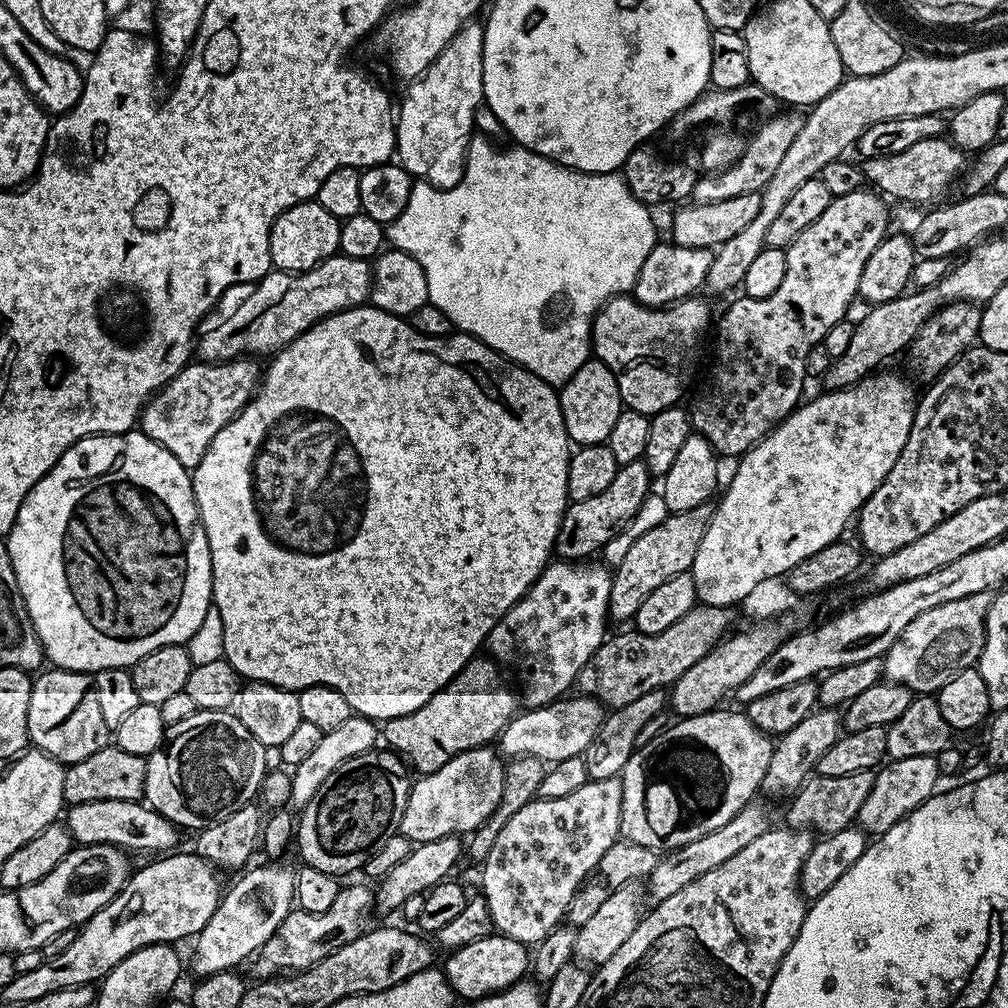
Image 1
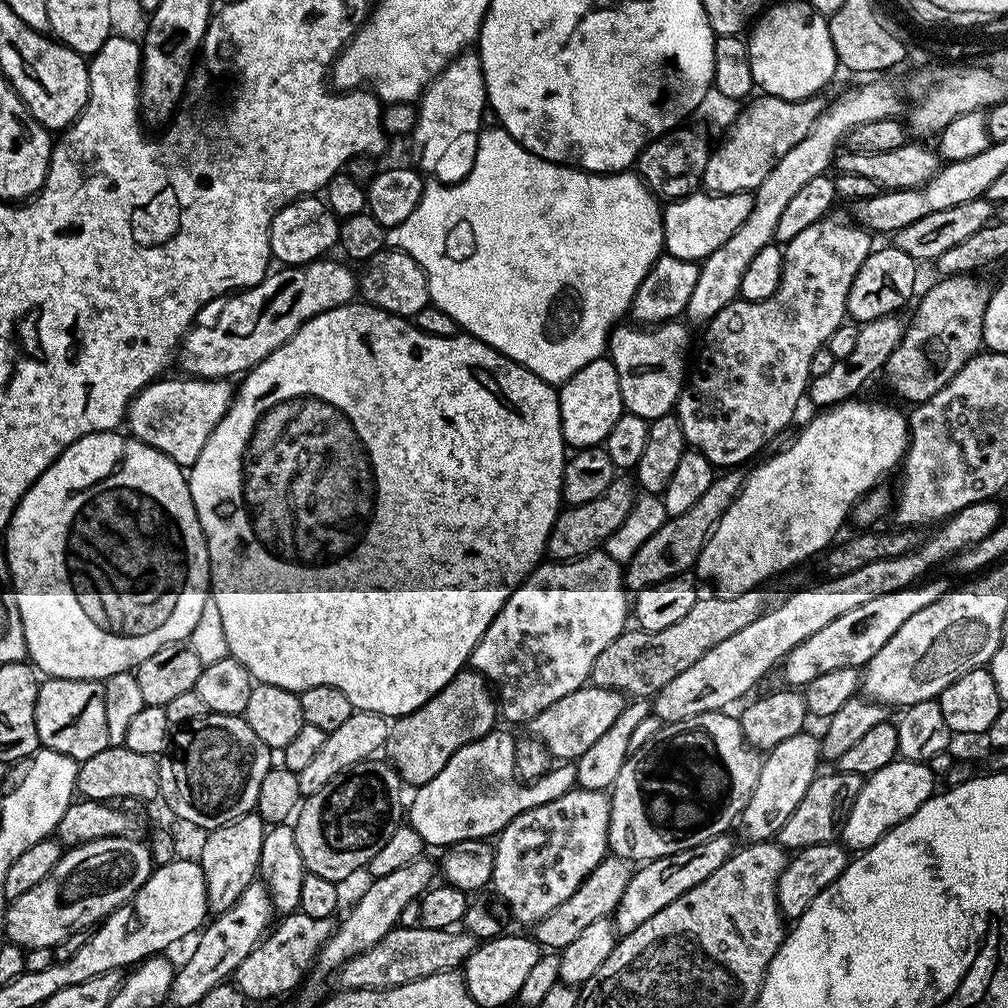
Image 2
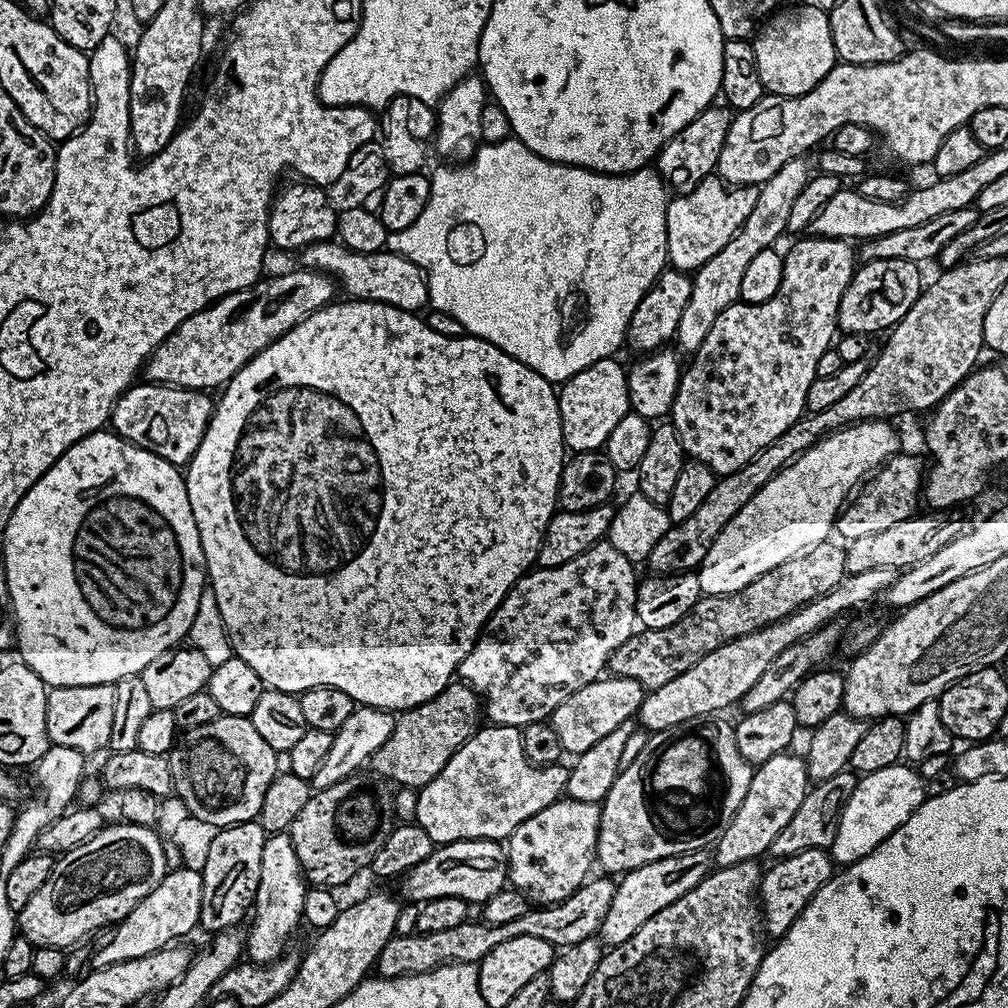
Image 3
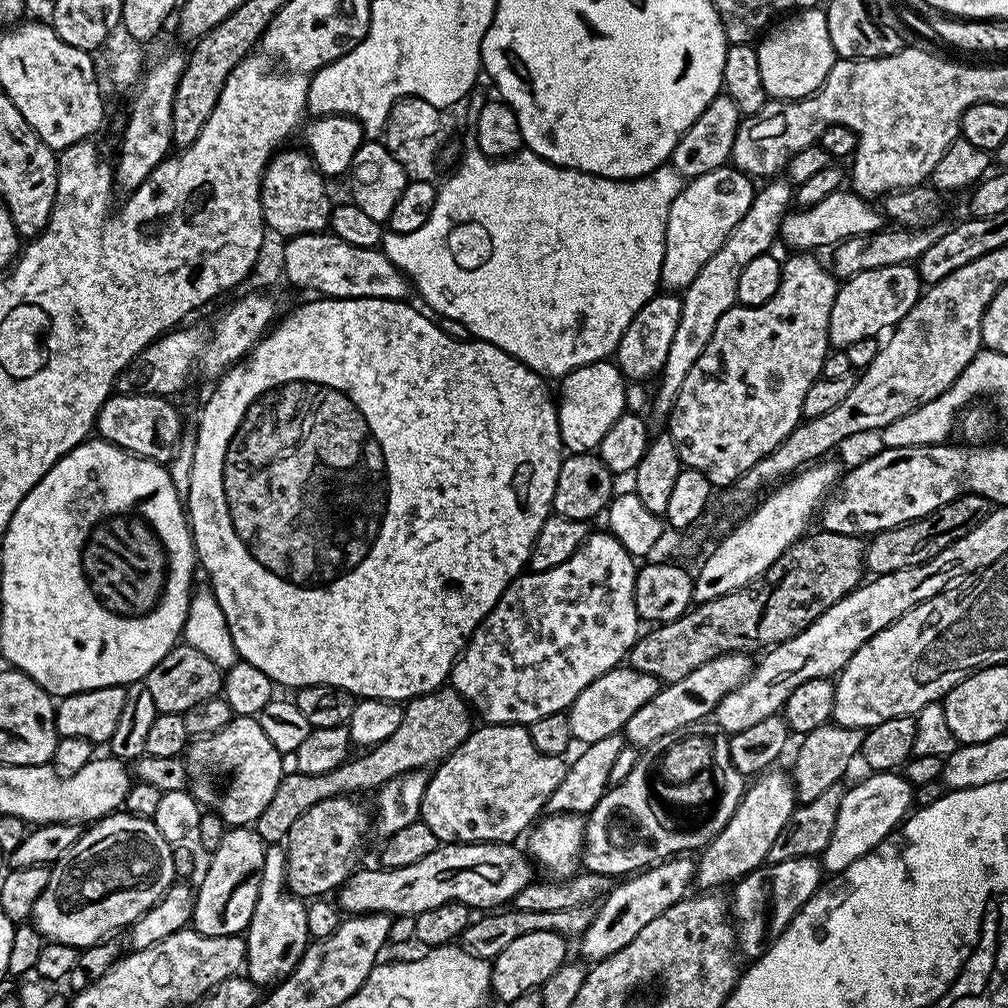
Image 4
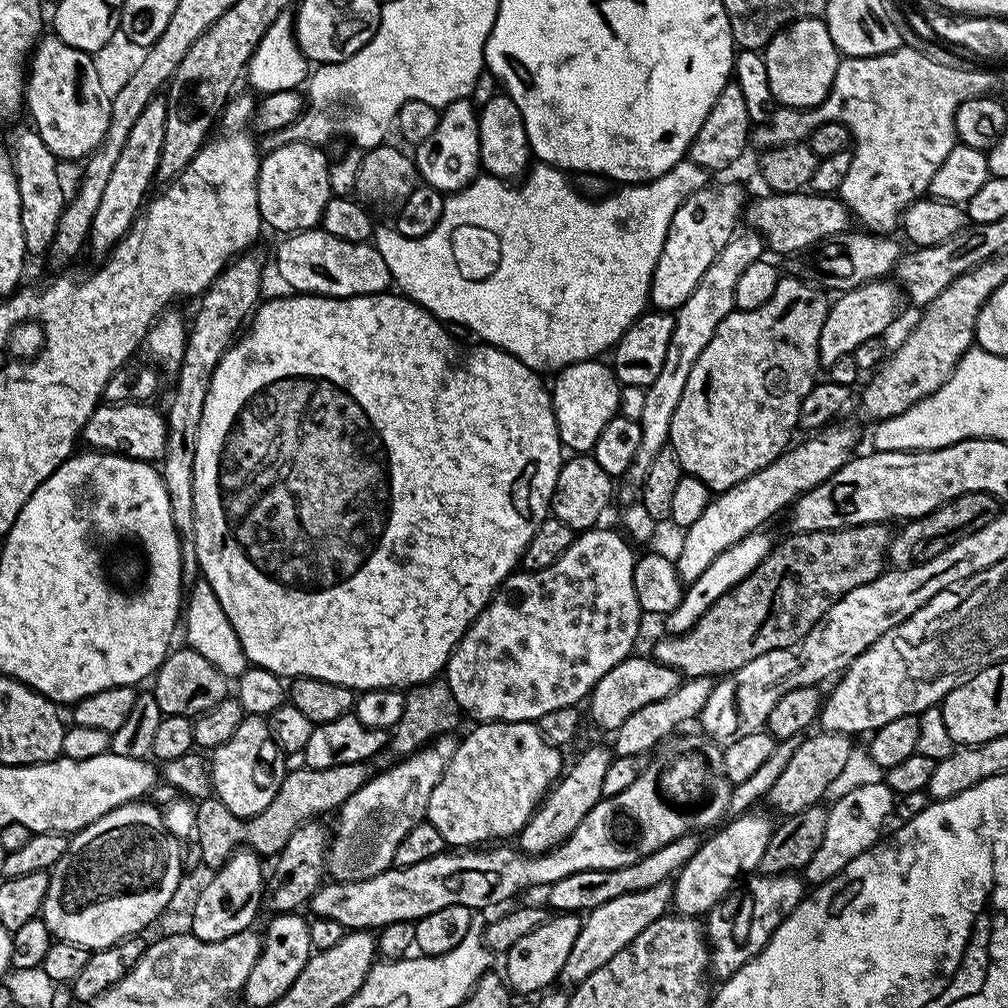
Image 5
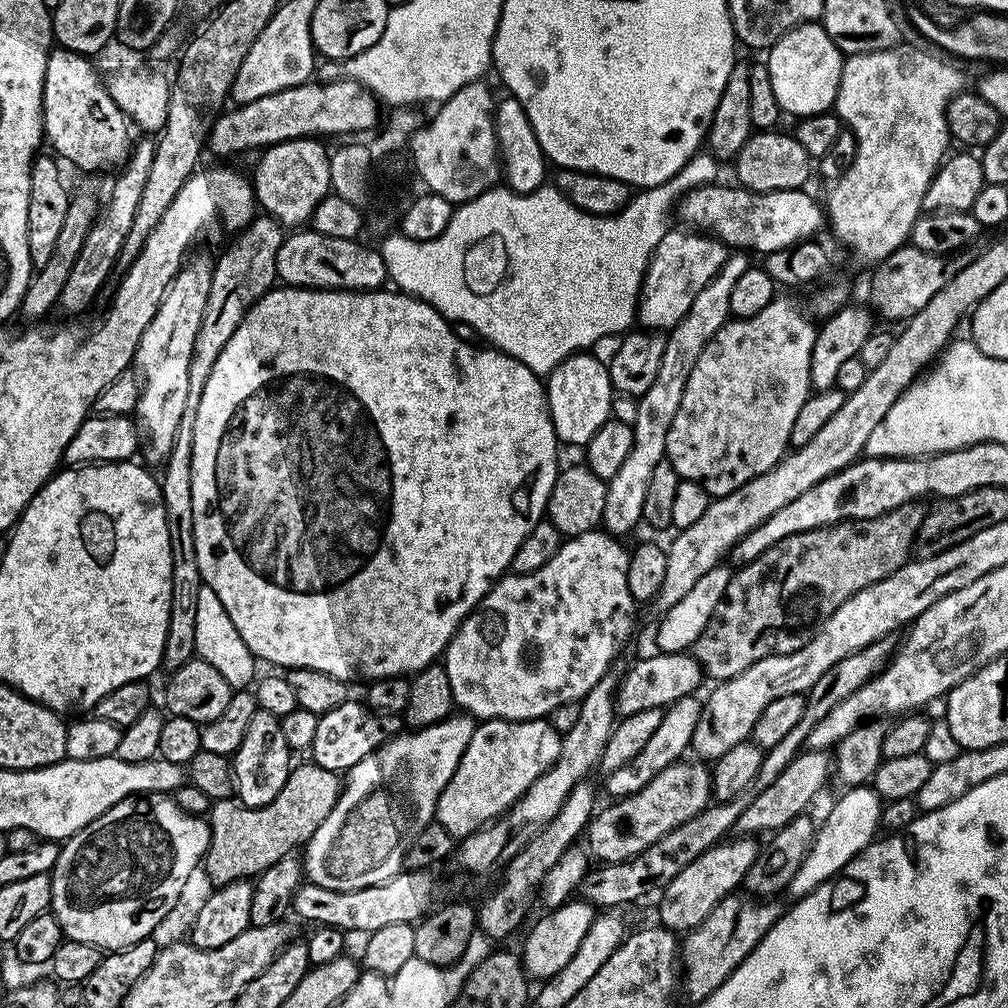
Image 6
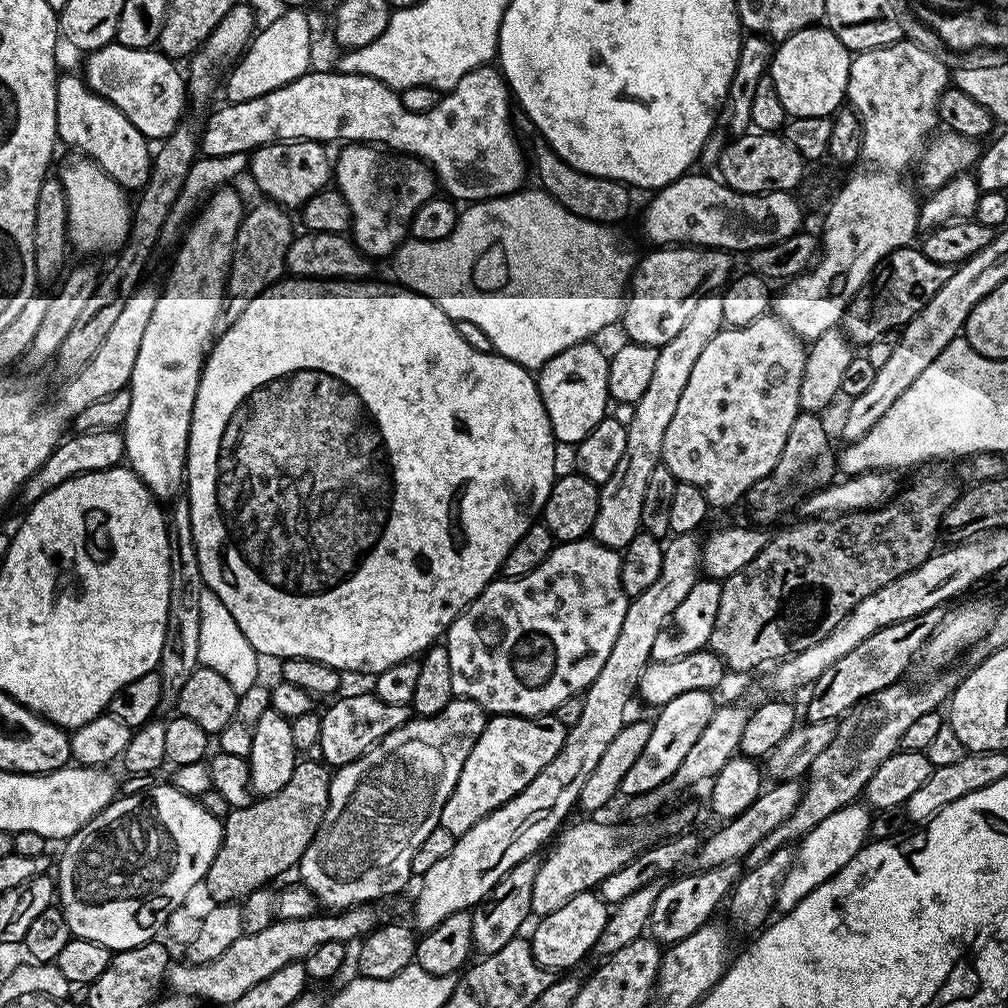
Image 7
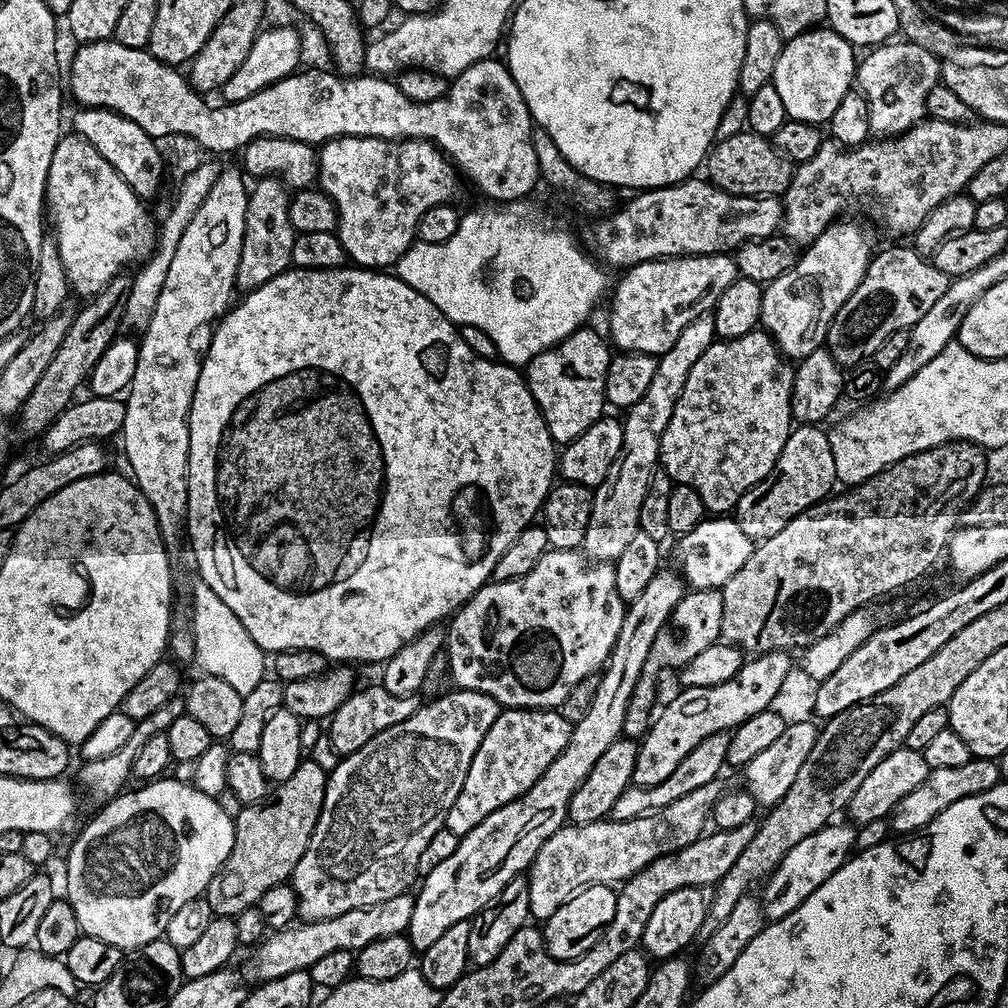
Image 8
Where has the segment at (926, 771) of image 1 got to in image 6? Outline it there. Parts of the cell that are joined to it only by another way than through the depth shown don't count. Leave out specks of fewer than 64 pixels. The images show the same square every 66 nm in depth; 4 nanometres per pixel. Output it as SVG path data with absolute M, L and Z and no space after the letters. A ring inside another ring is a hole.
M852 786L845 792L848 793L829 810L824 824L822 820L817 827L814 846L810 854L806 854L806 862L802 862L798 874L794 874L794 878L789 882L786 892L787 895L792 895L792 898L809 896L831 876L837 876L863 848L877 839L876 830L881 827L882 797L871 786Z

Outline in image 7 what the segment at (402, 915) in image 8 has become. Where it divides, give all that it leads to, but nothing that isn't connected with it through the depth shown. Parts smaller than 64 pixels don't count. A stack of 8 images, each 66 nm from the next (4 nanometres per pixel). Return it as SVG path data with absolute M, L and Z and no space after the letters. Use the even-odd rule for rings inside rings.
M357 906L339 911L337 914L317 914L298 918L297 920L273 919L266 930L258 934L245 934L229 946L214 962L205 964L173 963L166 977L167 987L173 993L200 1000L214 1000L218 1004L231 1006L250 986L258 986L262 978L270 978L274 970L282 970L287 964L299 964L318 946L326 946L326 942L342 942L351 945L351 940L359 941L377 927L378 920L368 906Z

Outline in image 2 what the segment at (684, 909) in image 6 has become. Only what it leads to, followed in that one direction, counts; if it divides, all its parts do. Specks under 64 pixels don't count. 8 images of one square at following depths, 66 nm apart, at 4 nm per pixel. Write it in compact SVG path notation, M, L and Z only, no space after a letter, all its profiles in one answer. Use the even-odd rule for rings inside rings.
M805 730L794 738L786 738L786 742L778 742L778 746L770 749L761 759L758 782L742 813L745 841L772 840L782 830L786 818L794 814L798 802L802 802L810 782L814 782L822 757L819 739L815 735L812 737L810 732Z

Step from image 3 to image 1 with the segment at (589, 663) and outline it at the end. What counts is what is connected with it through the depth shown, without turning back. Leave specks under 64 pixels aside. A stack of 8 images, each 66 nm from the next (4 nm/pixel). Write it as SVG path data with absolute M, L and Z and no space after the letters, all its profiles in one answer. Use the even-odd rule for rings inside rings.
M552 562L548 567L541 572L532 585L528 588L528 593L520 599L514 606L508 608L502 619L499 620L488 632L488 639L486 641L486 652L491 659L495 660L497 664L503 666L509 673L510 671L516 675L515 683L520 683L518 692L519 699L522 701L525 709L532 709L542 707L553 700L559 700L575 685L578 674L582 670L582 666L586 666L586 662L590 662L590 658L594 654L594 650L598 650L598 646L602 646L606 639L606 631L604 632L604 620L608 616L608 599L610 598L610 586L612 585L612 572L609 571L603 563L597 562Z

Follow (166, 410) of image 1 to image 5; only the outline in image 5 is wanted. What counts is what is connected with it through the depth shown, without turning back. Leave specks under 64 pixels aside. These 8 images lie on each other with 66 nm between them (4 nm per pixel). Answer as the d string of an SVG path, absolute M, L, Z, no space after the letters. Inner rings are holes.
M101 402L90 414L84 424L82 440L89 449L97 452L109 452L115 456L125 456L131 460L159 462L166 450L168 422L163 411L160 412L148 402L129 402L127 404L109 404Z

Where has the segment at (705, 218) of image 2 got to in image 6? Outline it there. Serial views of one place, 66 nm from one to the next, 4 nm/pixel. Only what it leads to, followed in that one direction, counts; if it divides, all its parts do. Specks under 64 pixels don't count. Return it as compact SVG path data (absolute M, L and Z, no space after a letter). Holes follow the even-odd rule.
M669 230L658 242L652 260L644 275L640 287L640 303L638 320L648 330L671 330L694 306L694 298L698 298L703 290L716 277L718 270L726 262L730 254L728 245L723 244L711 234L701 234L696 230L676 232Z

